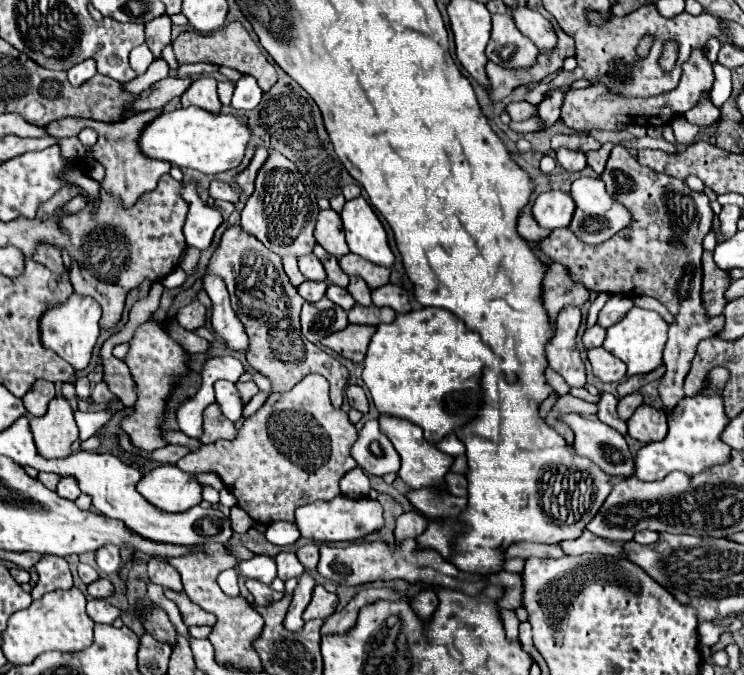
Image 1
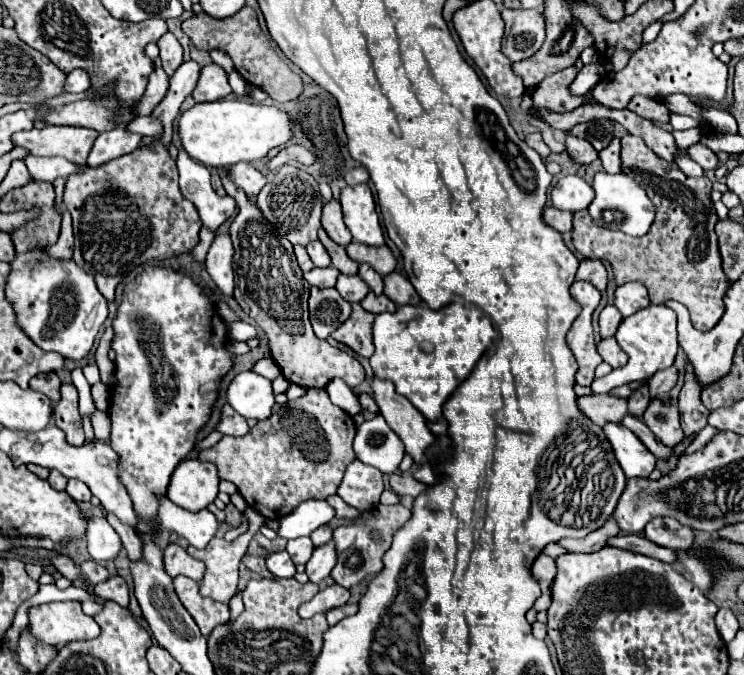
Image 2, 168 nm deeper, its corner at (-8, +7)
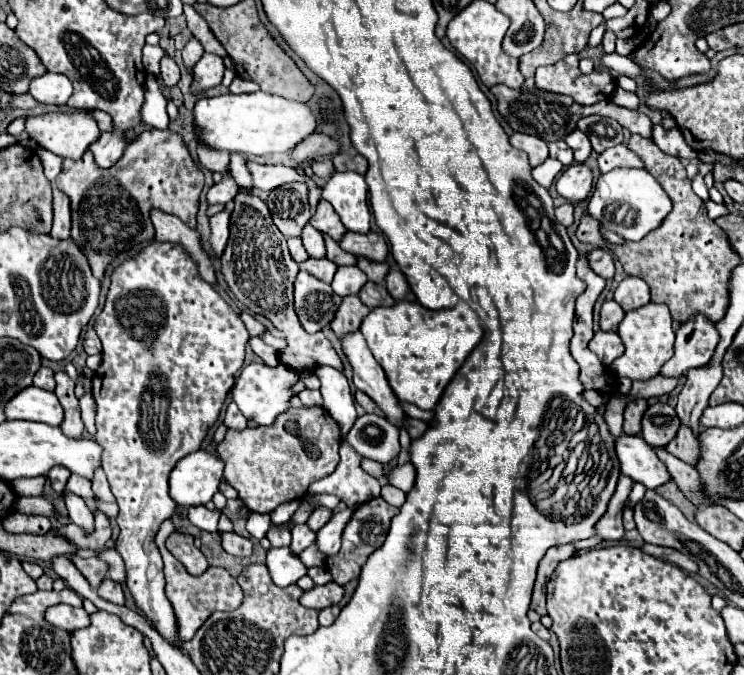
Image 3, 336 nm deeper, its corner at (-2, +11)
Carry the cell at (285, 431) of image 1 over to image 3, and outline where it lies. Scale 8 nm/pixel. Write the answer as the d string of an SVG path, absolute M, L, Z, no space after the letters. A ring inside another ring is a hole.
M304 405L300 409L288 409L288 411L280 413L276 417L276 421L268 427L246 427L242 431L228 431L224 441L218 443L216 455L224 461L226 483L230 483L238 491L244 505L256 513L272 513L278 505L306 495L308 487L314 481L330 475L336 469L336 465L340 461L340 457L338 457L340 437L342 437L340 427L326 413L326 409Z

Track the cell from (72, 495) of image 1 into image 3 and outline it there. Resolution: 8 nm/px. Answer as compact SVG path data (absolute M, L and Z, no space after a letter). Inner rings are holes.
M70 475L68 483L66 483L66 491L82 497L82 499L92 499L92 489L90 489L90 481L78 477L78 475Z

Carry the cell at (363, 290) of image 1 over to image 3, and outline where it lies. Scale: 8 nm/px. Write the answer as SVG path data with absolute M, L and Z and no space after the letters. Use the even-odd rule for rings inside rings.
M358 257L358 267L368 275L370 281L374 283L384 283L384 277L388 273L388 265L386 263L374 263L370 259L364 259L364 257Z

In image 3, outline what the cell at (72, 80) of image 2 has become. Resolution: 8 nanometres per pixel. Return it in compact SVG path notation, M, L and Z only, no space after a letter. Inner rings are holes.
M46 73L30 83L30 95L34 95L34 99L40 103L64 105L72 95L72 83L66 75Z

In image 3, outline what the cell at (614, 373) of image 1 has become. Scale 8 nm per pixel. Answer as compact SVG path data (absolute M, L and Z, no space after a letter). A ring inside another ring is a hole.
M598 331L590 341L590 351L594 351L598 359L608 367L624 353L624 345L616 331Z

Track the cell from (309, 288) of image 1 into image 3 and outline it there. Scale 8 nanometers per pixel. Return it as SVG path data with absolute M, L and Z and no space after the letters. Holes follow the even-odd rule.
M308 259L300 265L302 271L308 271L310 275L314 275L316 279L324 281L324 283L332 283L332 277L336 273L336 265L330 259Z

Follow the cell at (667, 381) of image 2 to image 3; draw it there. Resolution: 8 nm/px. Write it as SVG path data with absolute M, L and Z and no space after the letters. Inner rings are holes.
M698 315L694 321L680 325L676 329L676 345L674 357L664 363L660 375L664 377L680 377L690 367L706 365L718 345L718 333L714 323L706 321L706 317Z

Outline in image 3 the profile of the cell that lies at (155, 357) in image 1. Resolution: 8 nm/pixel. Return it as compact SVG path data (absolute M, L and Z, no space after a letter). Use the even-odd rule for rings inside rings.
M150 243L148 247L144 247L138 255L134 255L132 259L124 261L122 265L118 265L112 273L112 285L110 285L110 291L108 291L108 297L106 297L106 303L104 303L104 309L102 313L96 317L94 321L94 329L102 341L102 355L104 355L104 361L102 365L96 369L94 373L94 379L92 379L92 395L96 399L96 405L98 405L98 411L96 411L96 441L102 445L102 469L108 477L108 483L112 487L112 493L118 501L118 527L120 527L120 537L116 539L116 551L120 553L120 557L124 559L124 565L126 565L126 587L130 589L132 597L134 597L134 603L138 607L138 611L142 611L146 615L146 619L152 623L152 627L162 635L162 639L166 643L170 643L174 649L180 649L180 637L178 637L178 619L174 617L174 609L164 593L164 573L162 573L162 555L160 555L160 549L158 545L154 543L154 535L158 531L158 527L162 525L162 521L170 519L174 509L176 509L176 503L170 499L168 495L168 475L170 471L174 469L174 465L180 461L180 457L186 457L188 453L194 453L200 449L200 443L202 439L206 437L208 429L214 425L214 421L218 419L218 413L222 409L222 403L224 403L224 397L226 393L232 389L232 383L234 383L234 375L236 371L242 367L244 363L244 349L246 349L246 343L248 343L248 331L244 327L244 323L240 321L238 313L212 289L210 283L202 281L200 275L198 275L198 269L194 265L194 261L178 247L178 245L172 245L172 243Z

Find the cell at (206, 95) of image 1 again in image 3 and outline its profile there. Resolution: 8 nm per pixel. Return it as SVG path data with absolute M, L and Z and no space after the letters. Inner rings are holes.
M206 53L194 65L194 81L190 85L190 91L204 93L212 87L218 87L222 83L222 75L224 75L224 61L218 55Z

